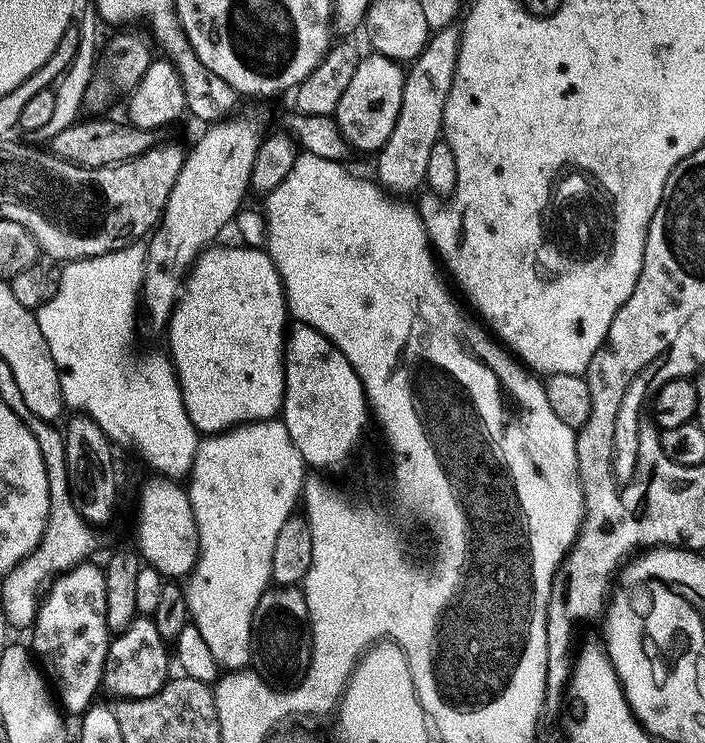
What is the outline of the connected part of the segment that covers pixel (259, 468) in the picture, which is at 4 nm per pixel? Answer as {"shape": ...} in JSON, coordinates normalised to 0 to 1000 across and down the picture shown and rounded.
{"shape":[[[393,563],[366,568],[365,571],[346,571],[342,576],[330,576],[326,581],[315,581],[309,587],[296,587],[285,591],[281,616],[272,629],[270,650],[265,653],[267,669],[275,681],[275,697],[281,703],[281,719],[284,720],[284,754],[278,758],[278,766],[265,777],[261,799],[267,806],[270,834],[278,843],[288,860],[298,869],[313,900],[323,904],[345,904],[360,888],[360,826],[366,821],[366,810],[379,799],[386,786],[386,763],[389,762],[389,738],[394,735],[394,719],[400,719],[400,708],[411,703],[411,697],[421,693],[431,666],[431,649],[434,645],[434,626],[417,590],[411,590],[411,579],[404,573],[401,564]]]}

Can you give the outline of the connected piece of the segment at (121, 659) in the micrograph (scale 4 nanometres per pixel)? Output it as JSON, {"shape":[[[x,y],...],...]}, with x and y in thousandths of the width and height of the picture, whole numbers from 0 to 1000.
{"shape":[[[196,832],[177,852],[163,857],[153,871],[153,884],[148,898],[148,926],[166,943],[218,939],[238,922],[247,888],[241,882],[241,867],[224,853],[224,843],[216,832]]]}

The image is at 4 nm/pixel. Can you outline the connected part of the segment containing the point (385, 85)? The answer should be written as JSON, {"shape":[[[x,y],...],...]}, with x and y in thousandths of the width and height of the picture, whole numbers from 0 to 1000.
{"shape":[[[535,73],[518,74],[511,82],[511,93],[485,137],[479,137],[475,153],[478,170],[489,183],[489,191],[506,206],[539,206],[553,191],[553,180],[559,180],[559,170],[565,170],[565,153],[570,153],[570,132],[576,127],[579,97],[574,87]]]}

